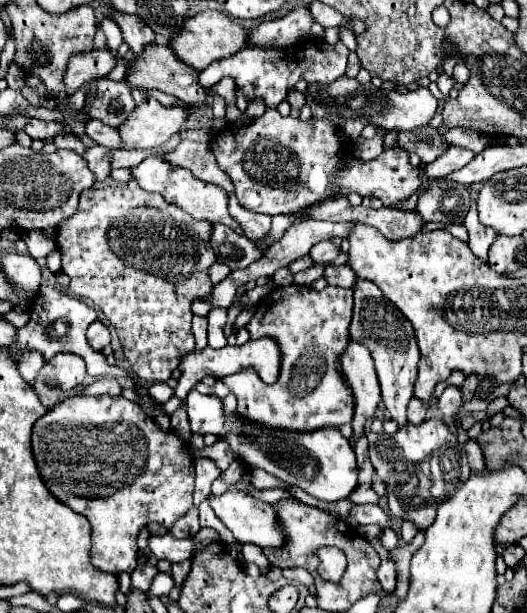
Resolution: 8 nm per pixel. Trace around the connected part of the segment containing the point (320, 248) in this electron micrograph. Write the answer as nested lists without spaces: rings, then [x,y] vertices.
[[[321,241],[311,249],[311,259],[317,263],[331,263],[341,253],[339,247],[335,247],[331,241]]]

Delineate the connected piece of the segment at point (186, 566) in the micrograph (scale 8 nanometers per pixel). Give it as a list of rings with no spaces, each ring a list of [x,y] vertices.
[[[181,561],[181,563],[175,563],[173,565],[173,579],[175,579],[175,585],[177,587],[183,583],[183,579],[189,573],[189,569],[191,569],[191,561]]]

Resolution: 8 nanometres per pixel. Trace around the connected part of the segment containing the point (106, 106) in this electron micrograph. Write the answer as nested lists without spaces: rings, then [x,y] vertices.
[[[99,79],[95,95],[87,95],[83,111],[93,119],[99,119],[111,127],[121,125],[129,113],[133,113],[135,101],[131,97],[131,89],[125,81]]]

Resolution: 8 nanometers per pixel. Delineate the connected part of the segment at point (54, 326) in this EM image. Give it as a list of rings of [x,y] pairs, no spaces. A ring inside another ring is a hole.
[[[41,287],[41,293],[37,293],[37,301],[33,305],[33,309],[29,309],[29,323],[21,329],[17,329],[17,337],[13,347],[19,351],[39,351],[45,361],[49,361],[53,355],[61,353],[61,351],[73,351],[77,355],[81,355],[85,359],[87,373],[94,378],[105,375],[112,375],[121,385],[132,387],[132,381],[127,373],[117,367],[110,366],[106,357],[99,351],[93,351],[87,345],[87,337],[85,337],[85,321],[89,321],[89,315],[85,315],[83,311],[77,313],[77,305],[83,305],[83,301],[77,301],[69,295],[65,295],[61,289],[55,287]]]

